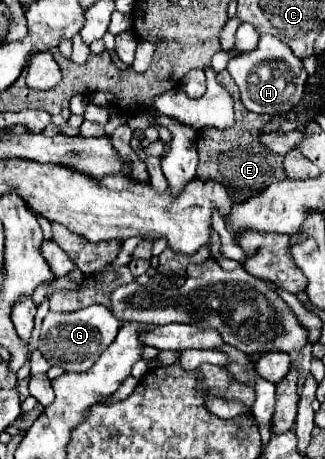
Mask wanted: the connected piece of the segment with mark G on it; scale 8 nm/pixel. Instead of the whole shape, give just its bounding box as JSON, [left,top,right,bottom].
[40,304,120,372]

